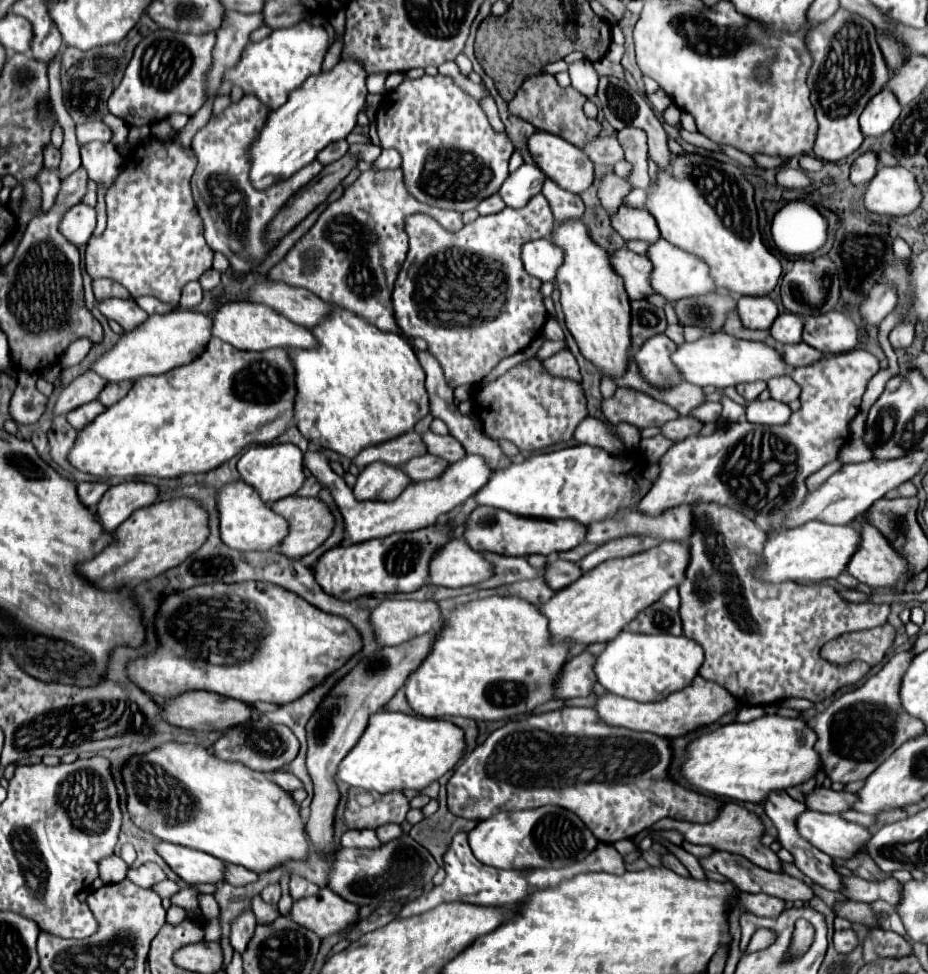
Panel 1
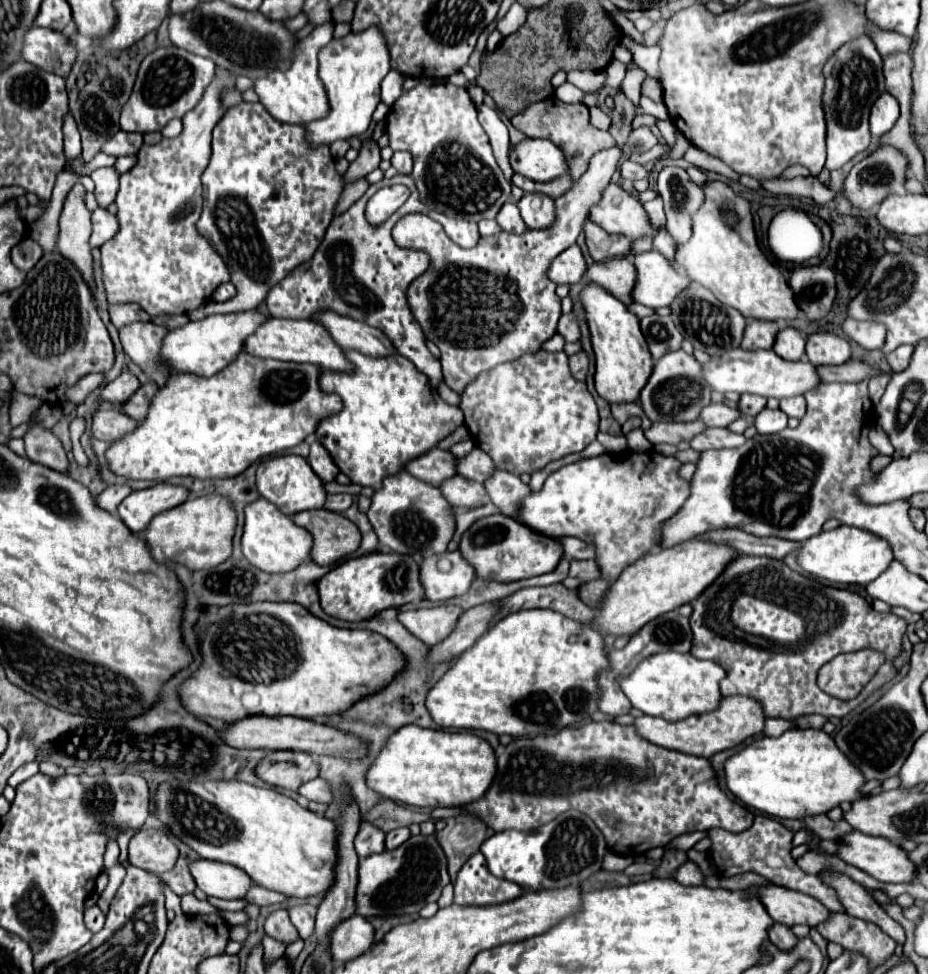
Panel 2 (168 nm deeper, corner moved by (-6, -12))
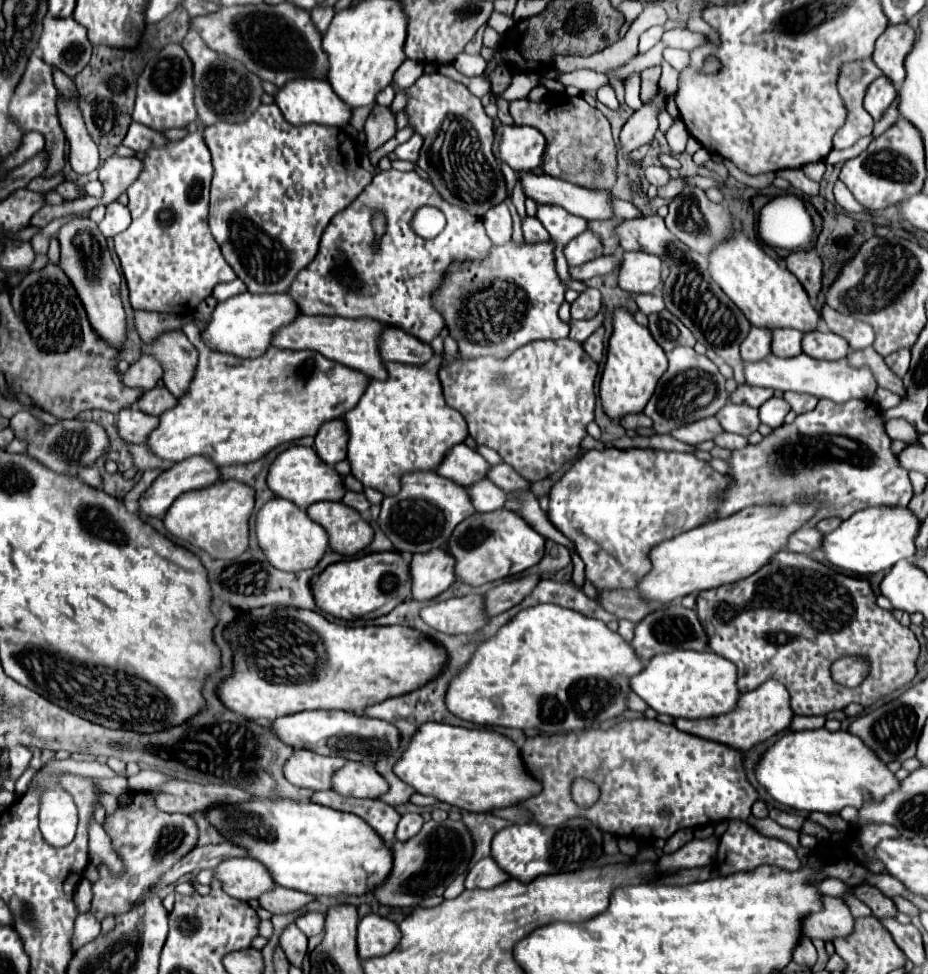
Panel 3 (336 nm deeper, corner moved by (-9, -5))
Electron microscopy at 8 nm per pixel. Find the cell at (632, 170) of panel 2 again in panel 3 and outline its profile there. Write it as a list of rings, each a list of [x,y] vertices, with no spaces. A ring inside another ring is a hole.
[[[650,166],[650,168],[646,168],[644,176],[646,176],[646,180],[648,180],[650,184],[654,184],[654,186],[664,186],[664,184],[670,182],[670,174],[668,174],[668,170],[662,168],[662,166]]]

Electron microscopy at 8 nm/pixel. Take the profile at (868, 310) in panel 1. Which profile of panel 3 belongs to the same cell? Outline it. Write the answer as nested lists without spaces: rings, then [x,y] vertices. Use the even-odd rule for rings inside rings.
[[[828,304],[822,308],[822,318],[824,318],[828,330],[842,336],[850,344],[852,350],[872,346],[874,330],[866,322],[860,322],[860,320],[856,320],[852,316],[844,316],[844,314],[832,310]]]

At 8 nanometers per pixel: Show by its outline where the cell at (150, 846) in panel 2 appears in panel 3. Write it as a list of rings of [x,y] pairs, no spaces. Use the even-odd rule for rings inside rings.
[[[128,790],[126,796],[128,796],[126,806],[118,806],[114,814],[106,814],[102,824],[102,828],[108,832],[112,840],[112,848],[124,862],[124,874],[112,874],[108,866],[98,864],[100,878],[92,884],[92,906],[90,906],[90,912],[98,922],[102,922],[106,916],[128,912],[132,902],[136,902],[136,898],[140,898],[144,890],[156,886],[160,874],[164,874],[164,870],[170,870],[198,842],[198,826],[192,816],[156,810],[154,798],[146,792]]]

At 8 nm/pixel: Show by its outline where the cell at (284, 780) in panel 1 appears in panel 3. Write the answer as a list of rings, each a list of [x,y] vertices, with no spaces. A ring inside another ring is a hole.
[[[346,762],[332,778],[332,790],[356,798],[380,798],[388,792],[388,782],[372,764]]]

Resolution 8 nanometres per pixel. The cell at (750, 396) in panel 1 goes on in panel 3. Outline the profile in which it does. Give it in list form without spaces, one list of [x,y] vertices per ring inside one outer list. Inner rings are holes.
[[[740,384],[732,394],[730,394],[730,400],[734,404],[748,404],[752,408],[760,408],[766,400],[772,398],[772,390],[770,388],[754,388],[754,386],[748,386],[748,384]]]

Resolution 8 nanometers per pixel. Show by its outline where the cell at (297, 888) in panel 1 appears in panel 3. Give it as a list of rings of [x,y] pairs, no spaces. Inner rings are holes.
[[[308,912],[300,918],[296,918],[296,926],[310,938],[324,930],[324,916],[320,912]]]

